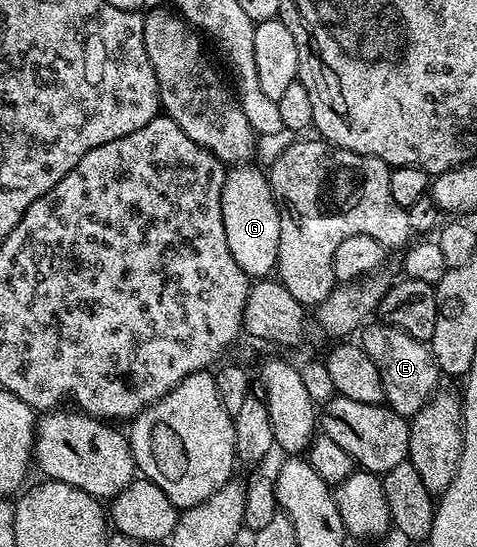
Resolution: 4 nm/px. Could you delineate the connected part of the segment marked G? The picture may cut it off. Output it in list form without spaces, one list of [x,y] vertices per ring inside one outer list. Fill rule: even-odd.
[[[236,164],[225,173],[222,224],[226,228],[226,244],[230,244],[230,256],[238,260],[238,268],[242,268],[249,279],[267,279],[275,271],[278,260],[280,207],[276,205],[272,185],[263,169],[252,164]]]

